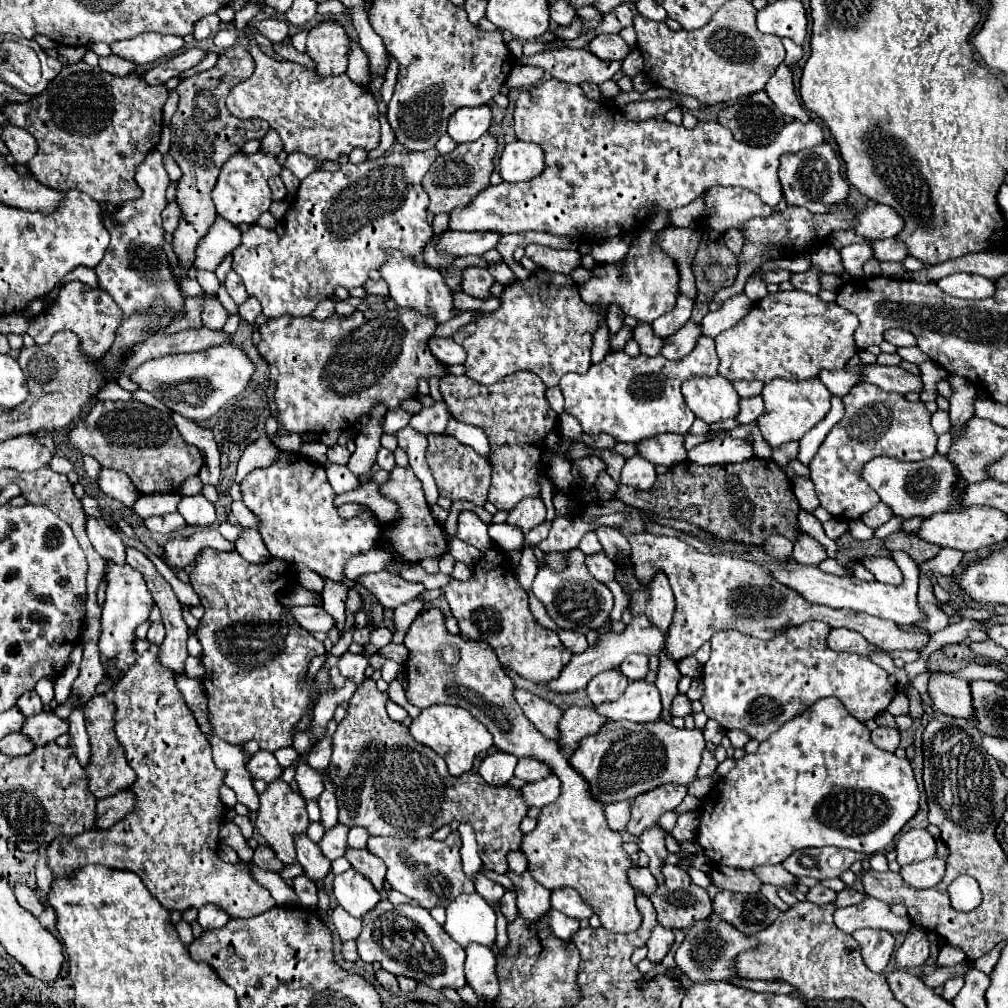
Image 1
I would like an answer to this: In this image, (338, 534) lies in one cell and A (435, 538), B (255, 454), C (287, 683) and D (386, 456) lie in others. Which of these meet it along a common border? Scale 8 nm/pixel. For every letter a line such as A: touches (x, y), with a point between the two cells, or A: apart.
A: touches (380, 536)
B: touches (260, 467)
C: touches (283, 559)
D: apart

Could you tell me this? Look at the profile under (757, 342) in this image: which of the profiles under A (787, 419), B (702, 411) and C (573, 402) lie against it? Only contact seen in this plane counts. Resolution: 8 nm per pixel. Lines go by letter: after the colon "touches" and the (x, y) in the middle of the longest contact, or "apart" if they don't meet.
A: touches (791, 379)
B: touches (725, 379)
C: touches (717, 356)

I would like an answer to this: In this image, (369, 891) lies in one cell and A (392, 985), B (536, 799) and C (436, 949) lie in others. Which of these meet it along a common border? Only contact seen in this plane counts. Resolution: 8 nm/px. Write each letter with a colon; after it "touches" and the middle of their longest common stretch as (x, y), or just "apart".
A: apart
B: apart
C: touches (370, 909)

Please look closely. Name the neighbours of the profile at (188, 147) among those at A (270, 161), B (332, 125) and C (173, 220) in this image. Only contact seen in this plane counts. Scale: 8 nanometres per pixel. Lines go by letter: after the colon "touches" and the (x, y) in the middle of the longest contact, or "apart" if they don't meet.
A: touches (216, 181)
B: touches (239, 83)
C: touches (181, 214)

